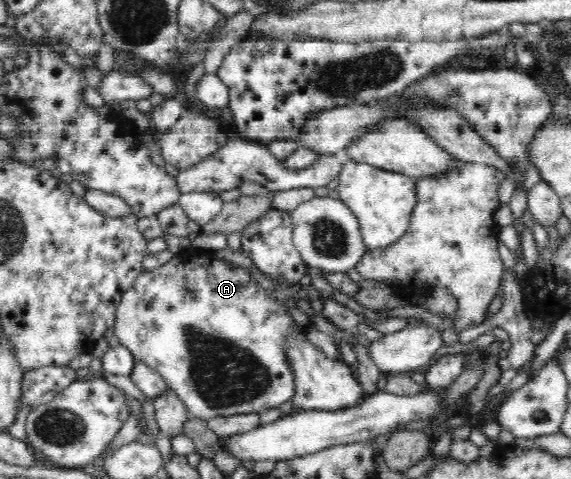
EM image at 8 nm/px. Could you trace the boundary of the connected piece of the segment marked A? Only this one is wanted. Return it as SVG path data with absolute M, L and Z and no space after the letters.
M176 256L171 261L163 264L161 267L142 271L135 280L134 286L127 292L124 292L123 298L120 299L119 307L116 310L116 322L113 328L115 336L119 338L119 342L132 352L136 362L144 363L145 366L151 368L161 375L168 386L175 390L180 400L187 408L188 417L208 420L217 416L230 416L233 414L248 414L248 412L262 412L274 406L280 406L282 402L288 402L290 398L294 398L294 377L292 369L285 353L285 336L288 332L300 330L300 326L296 326L292 322L292 318L288 316L288 308L266 296L266 292L262 292L262 288L254 282L254 278L244 270L244 267L238 267L234 264L226 266L225 261L213 259L206 262L206 266L200 264L192 264L186 262Z

